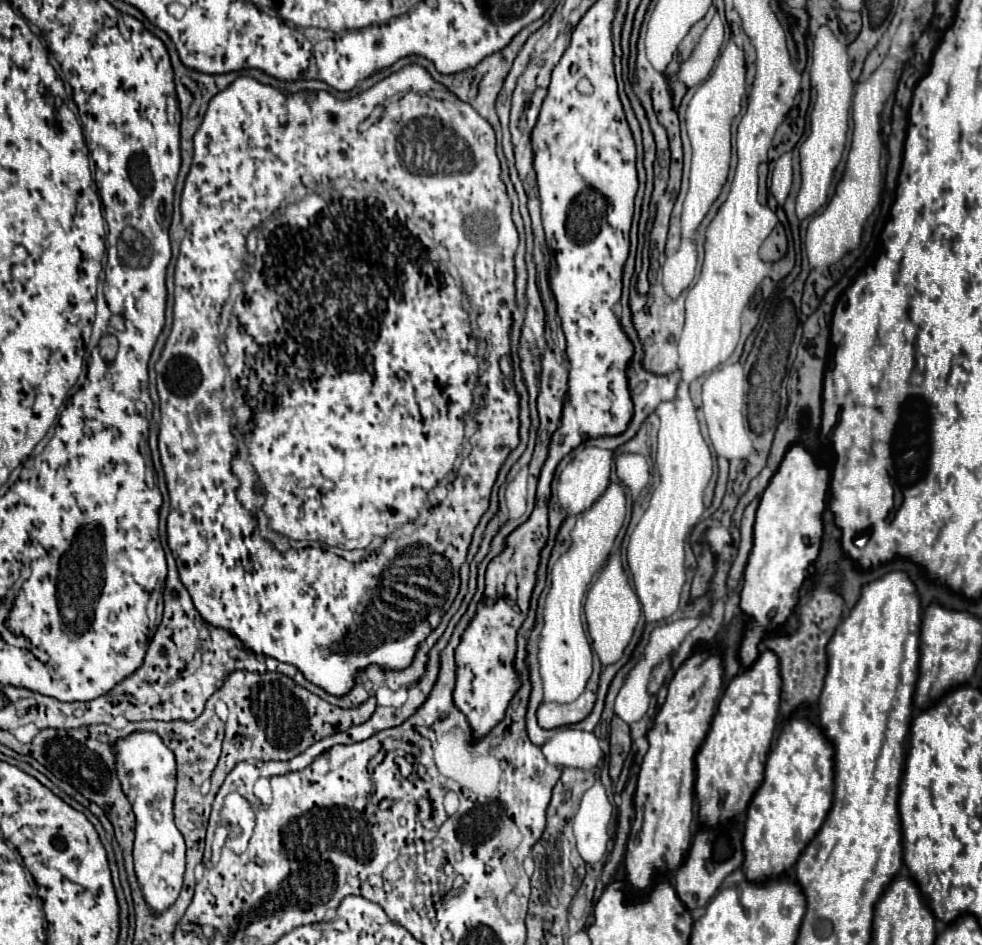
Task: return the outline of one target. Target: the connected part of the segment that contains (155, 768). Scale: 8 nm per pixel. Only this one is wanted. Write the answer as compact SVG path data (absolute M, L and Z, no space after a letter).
M132 732L112 744L116 758L116 774L122 792L132 804L136 814L136 840L134 840L134 866L136 876L148 906L156 912L170 908L182 888L184 876L184 838L174 826L172 802L176 788L176 760L174 752L162 742L156 732Z

